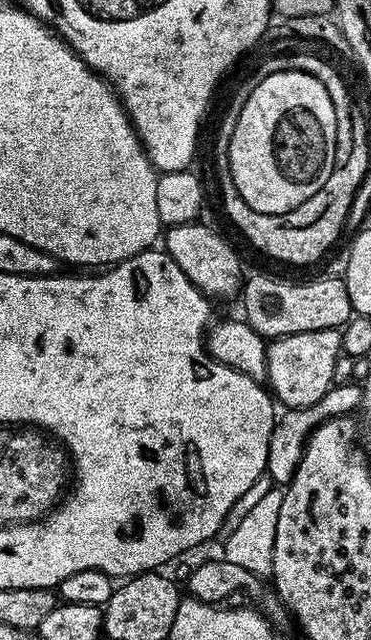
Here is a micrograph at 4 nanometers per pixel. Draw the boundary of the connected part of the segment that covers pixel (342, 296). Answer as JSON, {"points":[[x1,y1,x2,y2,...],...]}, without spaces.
{"points":[[254,274,251,278,249,275,242,283,241,298,244,321,267,340,296,332,336,330,344,327,354,314,352,300,348,300,348,288,341,277,318,278,315,282,285,282,266,274]]}

